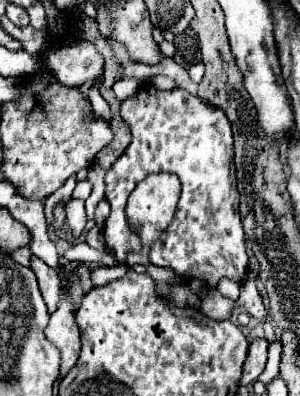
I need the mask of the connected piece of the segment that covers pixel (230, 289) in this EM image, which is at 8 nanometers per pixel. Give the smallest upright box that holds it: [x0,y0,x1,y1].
[217,278,239,300]

